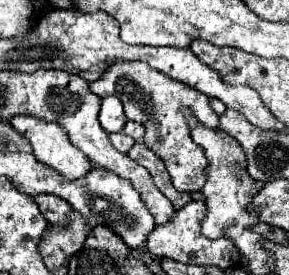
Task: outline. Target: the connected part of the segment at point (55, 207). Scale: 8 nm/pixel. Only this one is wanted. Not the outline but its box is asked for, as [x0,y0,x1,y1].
[33,194,71,224]

